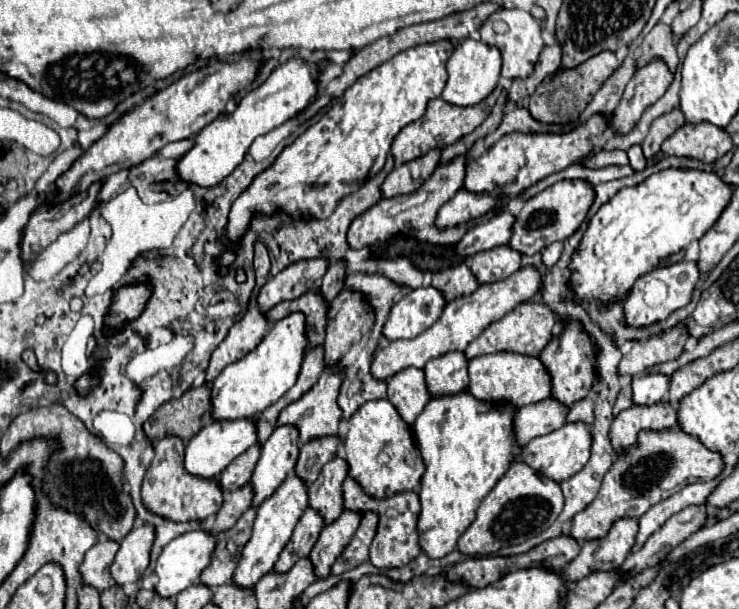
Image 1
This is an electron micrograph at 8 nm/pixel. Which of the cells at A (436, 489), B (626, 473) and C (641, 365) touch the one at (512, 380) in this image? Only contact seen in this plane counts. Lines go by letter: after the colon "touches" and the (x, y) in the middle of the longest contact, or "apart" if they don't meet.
A: touches (489, 401)
B: apart
C: apart

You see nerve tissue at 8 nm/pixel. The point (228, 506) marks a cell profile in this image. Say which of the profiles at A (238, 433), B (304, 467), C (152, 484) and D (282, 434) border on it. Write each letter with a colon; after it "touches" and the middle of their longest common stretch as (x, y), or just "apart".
A: apart
B: apart
C: touches (221, 503)
D: touches (253, 494)

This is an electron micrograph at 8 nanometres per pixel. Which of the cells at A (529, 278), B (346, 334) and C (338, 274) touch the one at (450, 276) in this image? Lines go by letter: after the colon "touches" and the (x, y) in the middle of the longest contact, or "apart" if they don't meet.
A: touches (464, 295)
B: apart
C: apart

